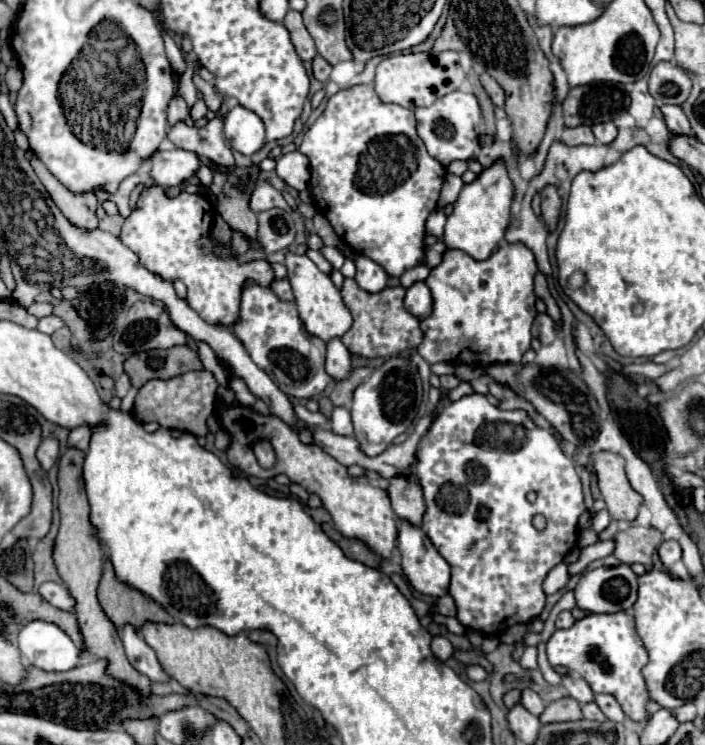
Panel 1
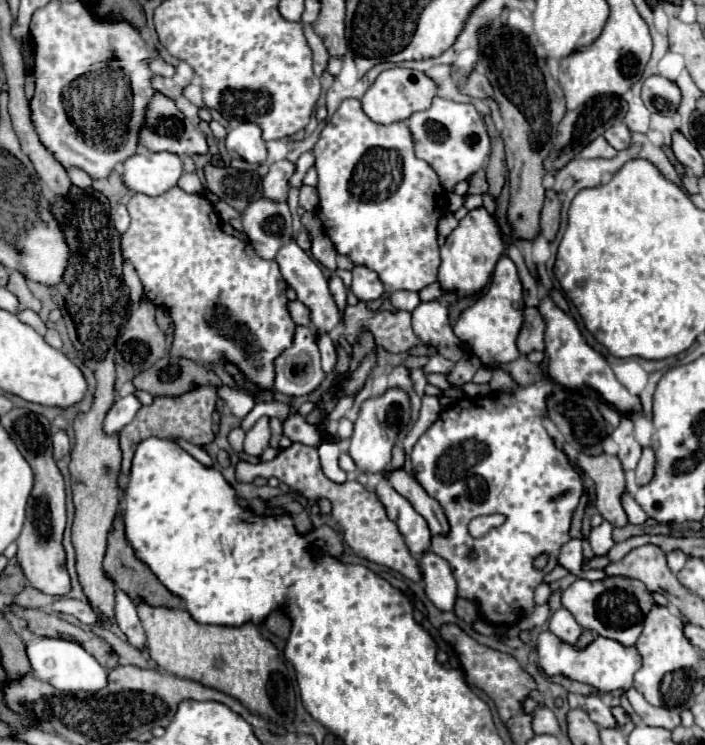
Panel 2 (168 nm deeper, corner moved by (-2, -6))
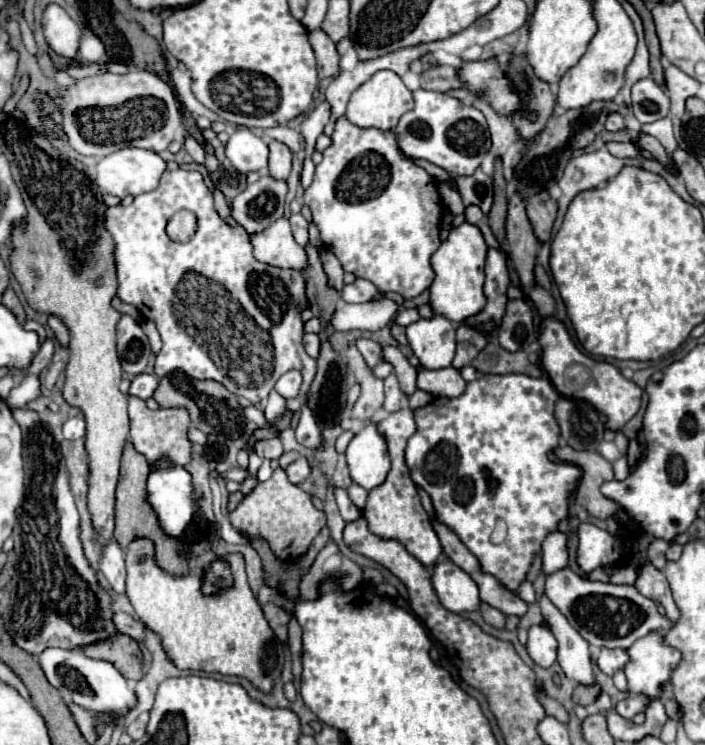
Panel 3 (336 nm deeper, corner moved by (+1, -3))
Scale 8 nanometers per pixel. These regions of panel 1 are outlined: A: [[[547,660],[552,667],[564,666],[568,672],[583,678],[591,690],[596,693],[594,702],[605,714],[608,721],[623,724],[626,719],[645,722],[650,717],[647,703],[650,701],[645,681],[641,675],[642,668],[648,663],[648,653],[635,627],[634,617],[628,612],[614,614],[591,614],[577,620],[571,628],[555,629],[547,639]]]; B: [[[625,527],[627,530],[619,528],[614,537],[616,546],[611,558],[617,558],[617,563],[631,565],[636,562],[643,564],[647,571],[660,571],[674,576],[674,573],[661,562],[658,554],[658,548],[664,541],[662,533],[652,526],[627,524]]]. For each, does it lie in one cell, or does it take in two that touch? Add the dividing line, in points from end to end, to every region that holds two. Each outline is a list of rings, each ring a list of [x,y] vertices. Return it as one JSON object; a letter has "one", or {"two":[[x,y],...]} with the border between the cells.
{"A":{"two":[[596,693],[608,693],[617,702],[627,718]]},"B":"one"}

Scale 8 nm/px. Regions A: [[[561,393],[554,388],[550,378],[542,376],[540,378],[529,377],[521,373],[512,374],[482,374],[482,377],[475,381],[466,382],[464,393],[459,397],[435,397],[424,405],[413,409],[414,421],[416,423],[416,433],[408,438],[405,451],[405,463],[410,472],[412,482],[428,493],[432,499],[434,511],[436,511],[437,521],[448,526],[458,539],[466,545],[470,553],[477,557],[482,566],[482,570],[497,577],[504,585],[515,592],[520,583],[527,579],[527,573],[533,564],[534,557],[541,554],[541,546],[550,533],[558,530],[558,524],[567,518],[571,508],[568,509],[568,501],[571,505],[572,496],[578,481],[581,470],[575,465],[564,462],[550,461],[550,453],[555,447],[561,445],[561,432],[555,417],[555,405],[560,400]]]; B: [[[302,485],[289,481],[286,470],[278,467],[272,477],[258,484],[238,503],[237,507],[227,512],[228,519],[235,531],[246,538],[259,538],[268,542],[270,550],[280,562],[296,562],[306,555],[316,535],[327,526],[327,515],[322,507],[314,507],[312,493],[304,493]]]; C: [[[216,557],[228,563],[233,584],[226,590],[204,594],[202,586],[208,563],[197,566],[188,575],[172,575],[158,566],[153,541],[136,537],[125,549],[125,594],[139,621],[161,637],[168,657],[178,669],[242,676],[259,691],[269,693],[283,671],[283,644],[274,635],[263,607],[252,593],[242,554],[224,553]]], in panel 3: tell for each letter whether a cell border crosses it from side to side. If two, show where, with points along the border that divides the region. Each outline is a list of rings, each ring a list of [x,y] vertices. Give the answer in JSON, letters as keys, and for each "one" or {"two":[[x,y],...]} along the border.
{"A":"one","B":"one","C":"one"}

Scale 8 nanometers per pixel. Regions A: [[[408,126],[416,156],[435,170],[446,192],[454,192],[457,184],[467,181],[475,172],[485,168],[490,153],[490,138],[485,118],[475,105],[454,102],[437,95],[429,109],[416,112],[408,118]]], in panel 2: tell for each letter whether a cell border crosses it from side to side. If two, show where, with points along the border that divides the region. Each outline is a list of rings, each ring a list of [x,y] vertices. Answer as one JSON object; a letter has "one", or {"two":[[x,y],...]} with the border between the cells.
{"A":"one"}

